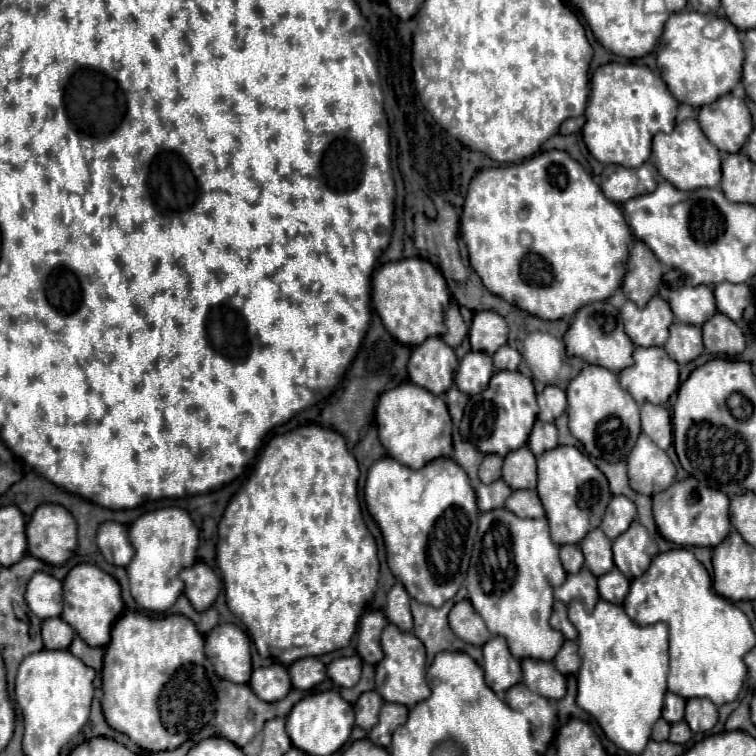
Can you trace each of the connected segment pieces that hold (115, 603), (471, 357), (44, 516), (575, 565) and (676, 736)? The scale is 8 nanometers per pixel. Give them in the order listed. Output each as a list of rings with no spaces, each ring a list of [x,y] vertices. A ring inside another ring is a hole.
[[[77,564],[69,570],[63,580],[63,614],[61,618],[75,628],[75,632],[89,644],[89,646],[107,646],[109,644],[109,630],[113,620],[123,612],[121,588],[117,580],[103,572],[95,564]]]
[[[467,352],[459,360],[459,368],[455,372],[455,386],[465,394],[483,392],[491,376],[493,376],[491,356],[485,352]]]
[[[41,504],[27,524],[27,552],[47,564],[65,564],[77,546],[75,518],[59,504]]]
[[[563,544],[561,546],[561,564],[565,572],[579,572],[583,566],[583,554],[577,544]]]
[[[681,720],[679,724],[671,724],[671,736],[669,740],[671,742],[677,742],[677,744],[685,744],[689,738],[691,738],[691,728],[687,728],[687,722]]]

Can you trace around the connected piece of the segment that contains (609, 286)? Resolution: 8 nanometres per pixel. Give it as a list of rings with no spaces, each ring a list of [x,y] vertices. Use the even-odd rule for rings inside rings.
[[[549,150],[519,164],[477,172],[461,214],[461,238],[467,244],[471,266],[489,292],[537,318],[557,320],[573,316],[583,304],[613,296],[625,276],[631,230],[621,208],[603,196],[577,160],[563,150]]]

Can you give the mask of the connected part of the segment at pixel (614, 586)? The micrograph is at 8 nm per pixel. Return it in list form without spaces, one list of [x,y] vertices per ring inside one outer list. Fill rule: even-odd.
[[[613,568],[611,572],[605,572],[603,576],[599,576],[597,580],[599,580],[599,596],[603,600],[613,604],[623,604],[631,584],[627,576],[623,576],[617,568]]]

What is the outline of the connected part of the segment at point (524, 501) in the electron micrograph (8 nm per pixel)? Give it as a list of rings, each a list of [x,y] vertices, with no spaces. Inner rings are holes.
[[[513,490],[505,504],[507,510],[515,512],[521,518],[543,518],[543,506],[535,490]]]

